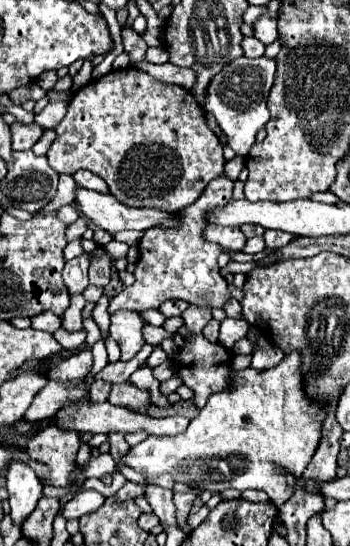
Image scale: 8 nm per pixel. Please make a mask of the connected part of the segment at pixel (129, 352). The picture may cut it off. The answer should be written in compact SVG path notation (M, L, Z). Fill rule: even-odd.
M117 311L111 315L111 337L121 347L121 361L133 359L143 347L143 323L135 311Z

